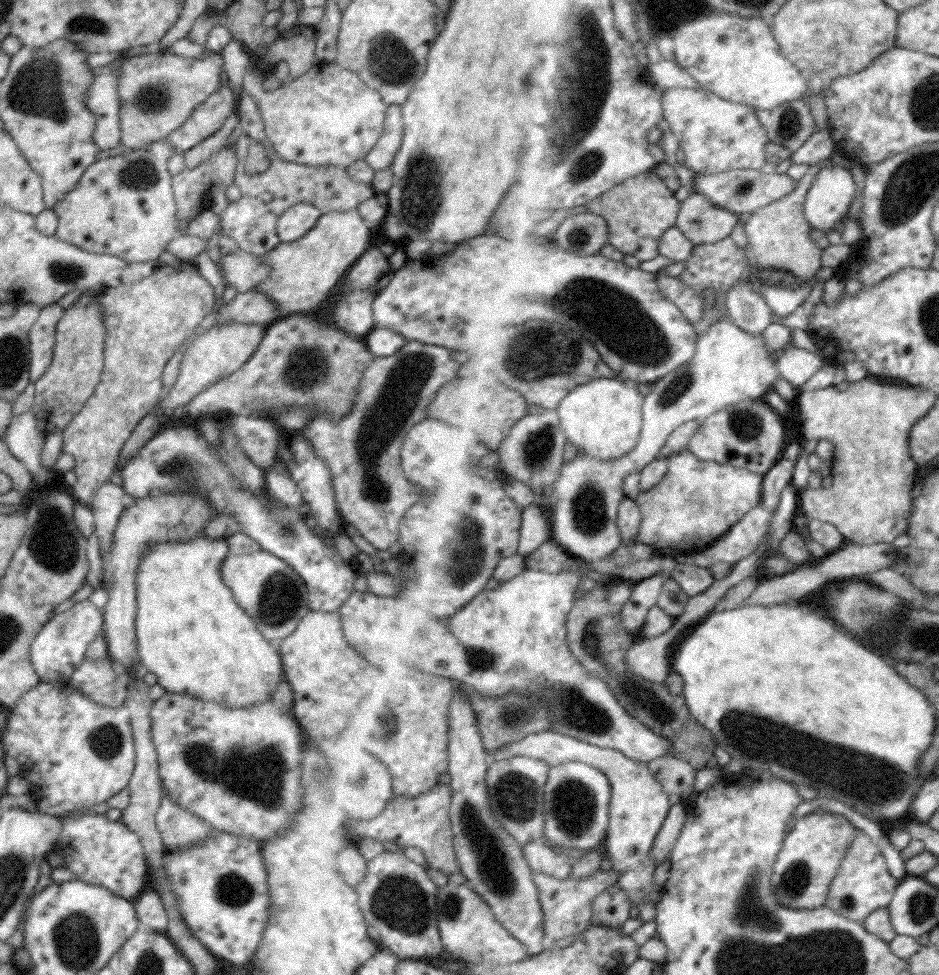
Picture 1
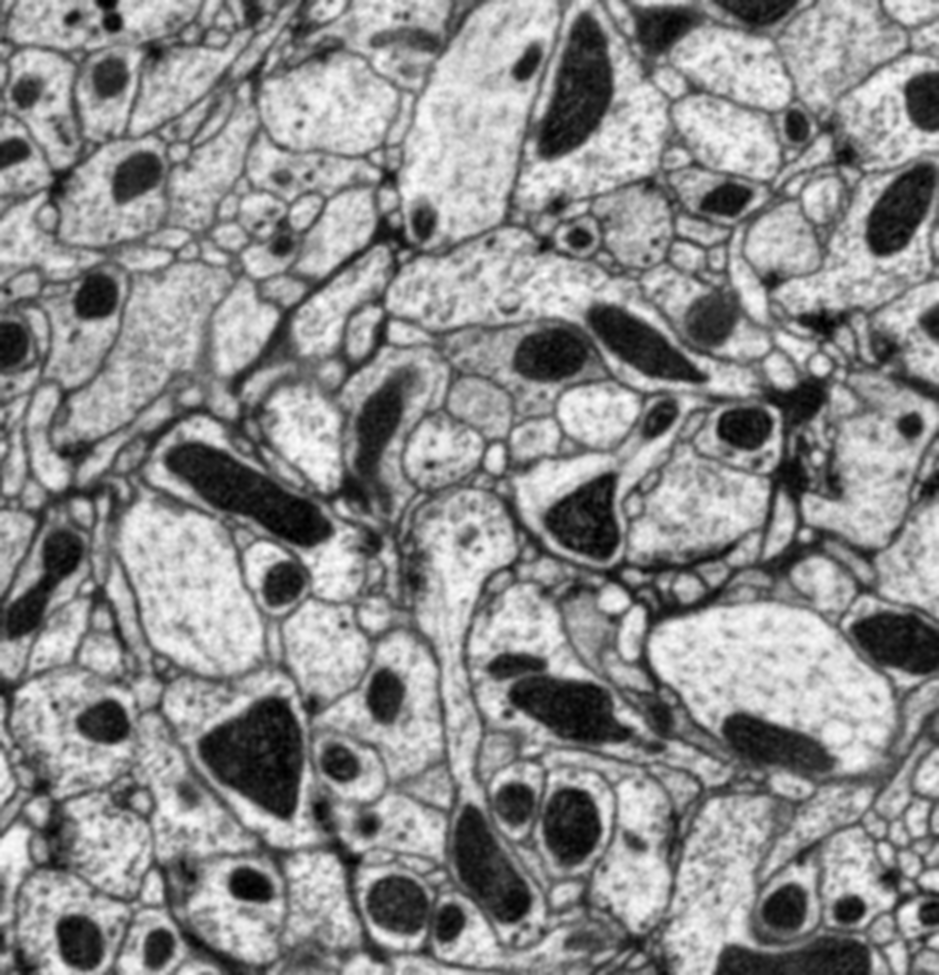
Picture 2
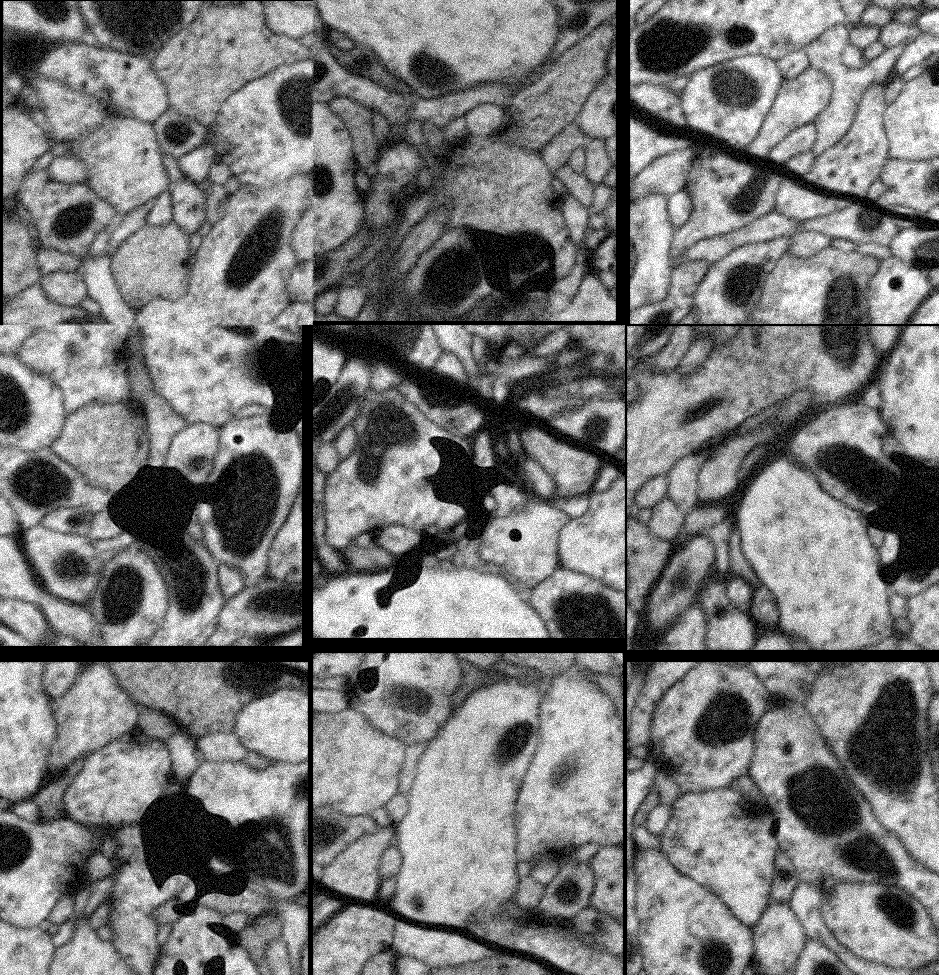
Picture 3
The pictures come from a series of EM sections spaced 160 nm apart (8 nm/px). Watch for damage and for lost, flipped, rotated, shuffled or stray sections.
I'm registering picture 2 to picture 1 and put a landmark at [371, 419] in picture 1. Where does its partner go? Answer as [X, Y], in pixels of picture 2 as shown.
[373, 410]

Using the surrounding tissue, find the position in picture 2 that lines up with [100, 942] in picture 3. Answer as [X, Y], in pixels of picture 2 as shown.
[414, 617]

